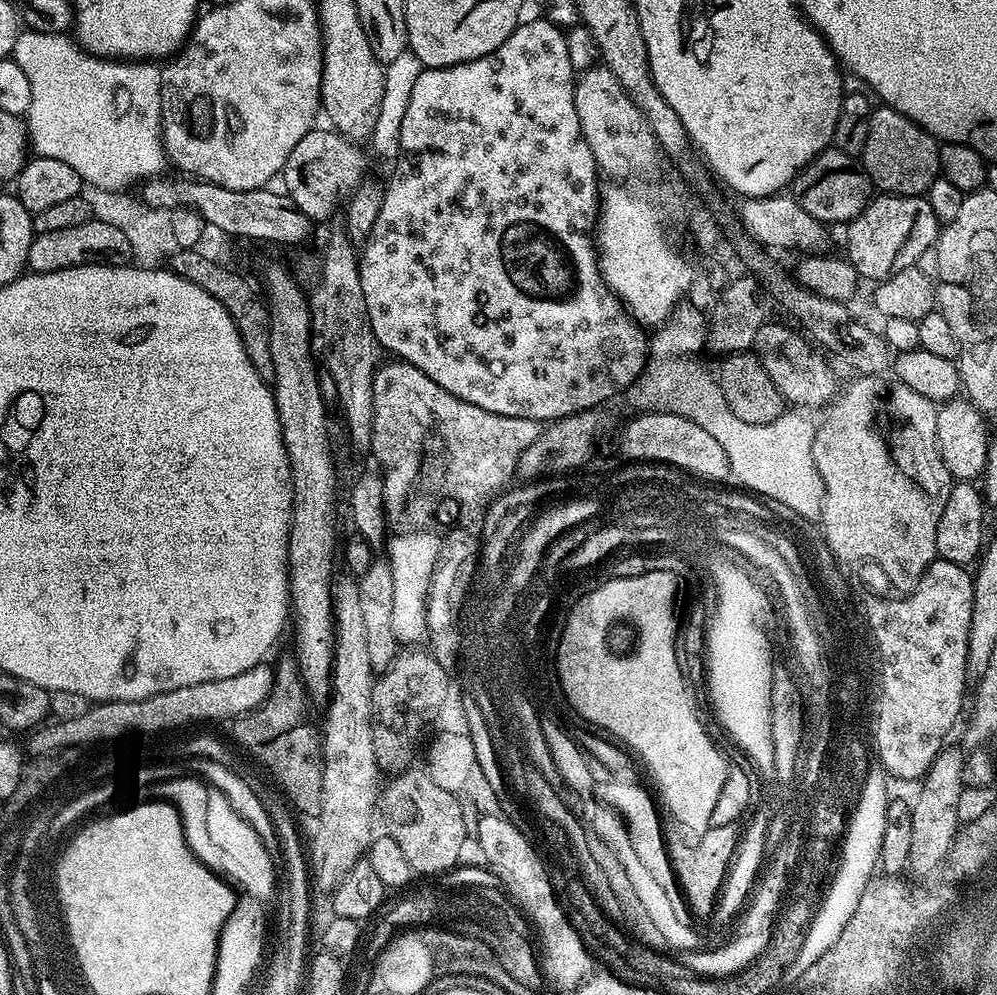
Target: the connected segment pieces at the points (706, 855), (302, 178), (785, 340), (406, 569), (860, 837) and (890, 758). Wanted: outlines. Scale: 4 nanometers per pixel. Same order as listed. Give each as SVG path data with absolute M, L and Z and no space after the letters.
M736 824L728 827L709 827L701 838L699 844L681 844L678 840L669 839L667 850L691 915L704 920L712 915L721 894L740 840L740 832Z
M317 126L307 132L302 142L290 150L282 171L283 191L313 222L326 219L339 206L340 191L343 188L355 189L361 183L360 175L364 172L363 166L354 157L344 156L345 137L335 130L323 132L322 128Z
M765 322L756 338L754 355L764 365L774 386L778 386L789 405L801 404L804 408L823 409L831 405L837 395L836 376L832 373L831 366L824 361L825 353L817 350L803 331L792 328Z
M404 530L387 541L386 563L393 574L394 598L391 607L393 634L404 646L416 646L423 636L429 635L427 602L428 587L431 584L431 574L439 558L442 545L432 530Z
M880 770L869 771L865 776L858 792L856 809L850 815L842 837L841 861L845 868L841 868L839 879L827 885L828 893L825 894L824 901L819 901L818 907L815 909L816 917L810 926L810 934L806 934L806 942L810 942L812 948L798 950L798 958L794 958L794 966L790 966L788 971L789 977L797 978L802 975L804 970L812 966L822 954L826 953L826 950L830 950L834 942L838 941L843 927L849 922L850 916L854 914L855 906L858 905L863 890L874 877L874 873L881 863L880 851L883 848L883 832L888 825L887 810L890 794L888 794L887 782L889 783L885 773Z
M935 559L922 574L911 592L903 598L893 598L888 604L881 602L872 616L872 628L876 628L876 640L880 640L880 652L884 652L884 692L880 695L878 712L878 754L875 759L889 777L915 780L927 776L932 764L945 747L944 739L960 716L964 704L964 684L969 683L966 674L966 656L970 638L970 620L974 610L973 573L965 565L949 560Z

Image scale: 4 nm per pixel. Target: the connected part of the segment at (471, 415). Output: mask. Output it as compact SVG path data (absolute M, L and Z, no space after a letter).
M399 358L389 359L389 364L381 363L375 369L372 380L373 392L373 420L372 420L372 446L371 455L376 458L380 464L380 468L384 477L384 511L387 519L394 525L397 520L404 520L405 517L410 518L412 512L422 512L422 510L433 509L432 504L436 505L440 496L452 497L452 504L460 504L460 500L471 500L477 510L484 508L484 503L507 482L512 476L512 471L517 471L520 456L527 448L536 441L542 431L542 424L539 420L531 420L530 418L510 418L502 414L494 414L490 410L482 410L482 406L476 406L470 402L466 402L462 398L458 398L454 394L447 392L438 386L438 382L434 382L434 378L430 378L422 370L418 370L418 366L407 364L405 360Z

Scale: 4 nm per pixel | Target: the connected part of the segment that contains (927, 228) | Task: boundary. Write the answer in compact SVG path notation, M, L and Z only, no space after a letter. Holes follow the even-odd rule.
M880 194L869 200L868 205L847 225L848 252L846 258L854 266L857 277L864 276L871 282L887 280L893 272L915 261L928 247L935 245L938 221L930 202L923 195L898 196ZM916 224L924 224L924 240L915 232Z

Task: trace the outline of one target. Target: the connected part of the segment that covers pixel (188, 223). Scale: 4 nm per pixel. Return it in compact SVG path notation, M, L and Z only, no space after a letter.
M83 185L81 196L86 201L93 219L115 226L130 242L133 261L139 267L157 267L182 249L195 249L200 243L204 221L195 210L151 207L139 197L123 191L102 190L101 187Z

